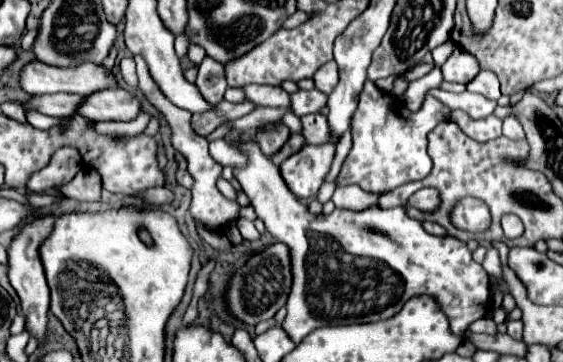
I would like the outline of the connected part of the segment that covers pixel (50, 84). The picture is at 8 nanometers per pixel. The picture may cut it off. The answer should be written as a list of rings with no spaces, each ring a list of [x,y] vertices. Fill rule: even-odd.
[[[33,61],[21,71],[21,87],[29,95],[77,93],[89,97],[99,89],[117,87],[117,77],[103,65],[87,63],[71,69],[59,69],[53,65],[43,65],[41,61]]]

